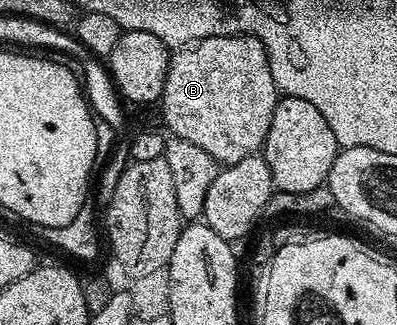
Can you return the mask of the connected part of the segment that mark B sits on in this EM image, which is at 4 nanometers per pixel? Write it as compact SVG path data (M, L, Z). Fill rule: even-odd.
M218 35L180 47L172 54L161 108L163 119L174 138L193 141L193 145L197 145L197 149L205 149L216 164L226 165L254 155L262 148L269 125L273 125L273 109L280 98L263 42L252 35Z

